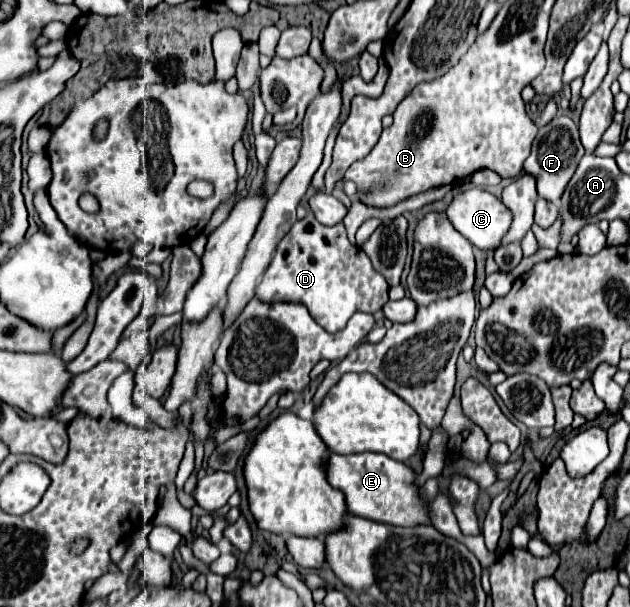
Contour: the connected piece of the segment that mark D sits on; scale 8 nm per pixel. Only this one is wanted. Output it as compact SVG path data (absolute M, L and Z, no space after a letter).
M308 212L308 216L304 220L298 220L280 240L272 264L256 286L256 294L264 302L302 302L310 310L310 316L324 330L340 332L354 312L374 314L382 310L384 302L388 302L388 284L382 274L376 274L376 270L372 270L372 264L366 254L348 242L346 228L342 222L334 226L324 226L316 222L316 218L312 218L312 214Z

